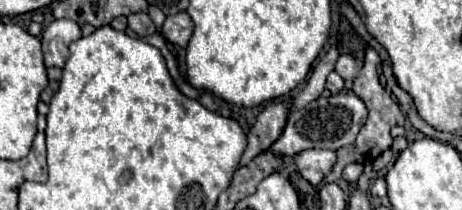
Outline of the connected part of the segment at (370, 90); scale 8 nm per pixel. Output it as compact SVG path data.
M368 48L368 50L366 50L364 66L362 66L358 78L354 80L354 88L352 88L352 90L354 90L354 94L366 104L366 108L368 108L368 120L366 120L366 124L362 126L362 130L360 130L358 138L354 140L354 144L344 146L342 150L336 152L336 154L338 154L338 160L336 160L332 172L324 178L326 182L334 182L334 184L338 184L338 186L344 188L344 190L348 190L348 182L344 182L344 178L342 178L344 166L350 164L350 162L370 164L372 160L376 160L382 152L386 152L386 150L392 146L392 140L394 140L394 138L390 136L390 130L392 130L394 126L404 126L404 114L402 114L400 106L398 106L396 100L392 100L392 98L386 94L386 90L380 86L380 56L378 56L378 52L376 52L374 48Z

